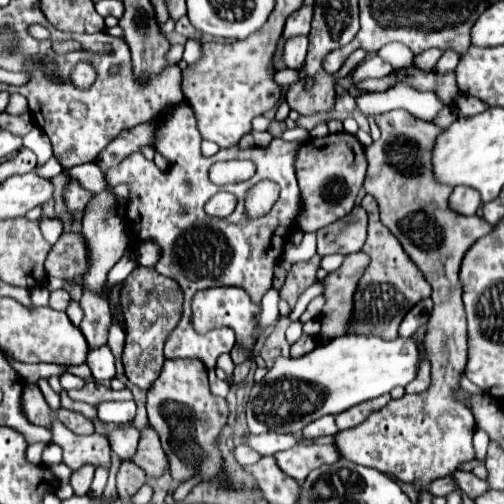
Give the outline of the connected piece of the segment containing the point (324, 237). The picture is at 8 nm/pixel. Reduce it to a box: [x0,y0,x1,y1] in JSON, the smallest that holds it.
[317,205,367,257]

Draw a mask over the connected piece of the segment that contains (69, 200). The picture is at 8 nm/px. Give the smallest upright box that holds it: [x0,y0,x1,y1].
[63,179,93,215]

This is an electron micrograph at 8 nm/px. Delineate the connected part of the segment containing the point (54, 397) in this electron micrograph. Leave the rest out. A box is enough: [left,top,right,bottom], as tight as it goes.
[37,379,61,409]

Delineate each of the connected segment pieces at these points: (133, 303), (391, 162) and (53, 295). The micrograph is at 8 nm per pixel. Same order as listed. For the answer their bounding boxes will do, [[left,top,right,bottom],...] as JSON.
[[121,265,183,389],[335,111,489,491],[49,289,71,311]]

